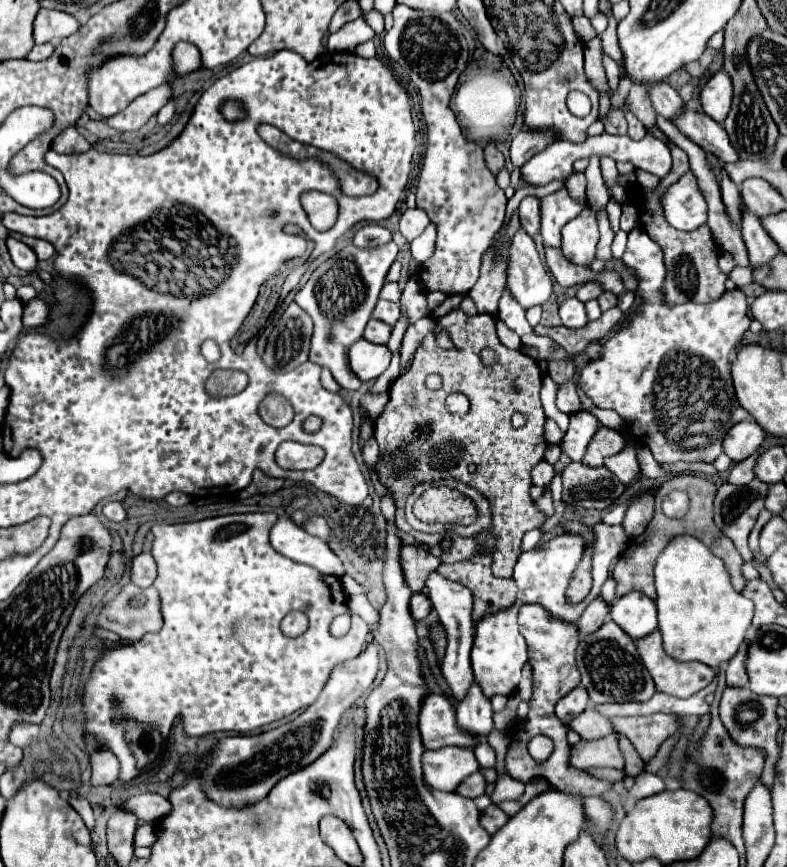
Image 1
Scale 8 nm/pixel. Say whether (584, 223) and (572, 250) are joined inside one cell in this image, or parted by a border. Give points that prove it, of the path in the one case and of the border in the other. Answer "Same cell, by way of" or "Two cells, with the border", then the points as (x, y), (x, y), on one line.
Same cell, by way of (573, 235)

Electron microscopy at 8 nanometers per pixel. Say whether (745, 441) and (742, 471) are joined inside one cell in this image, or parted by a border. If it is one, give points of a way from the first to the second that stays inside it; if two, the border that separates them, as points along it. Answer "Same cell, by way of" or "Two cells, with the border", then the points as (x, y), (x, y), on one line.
Two cells, with the border (733, 463), (743, 462), (743, 460), (749, 458), (751, 454), (754, 454), (758, 449), (761, 448)

